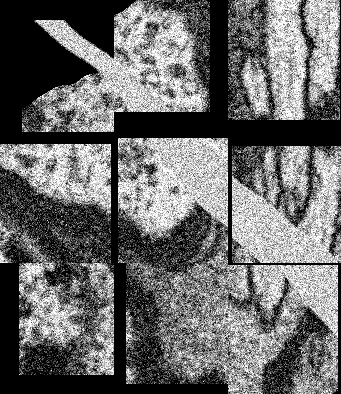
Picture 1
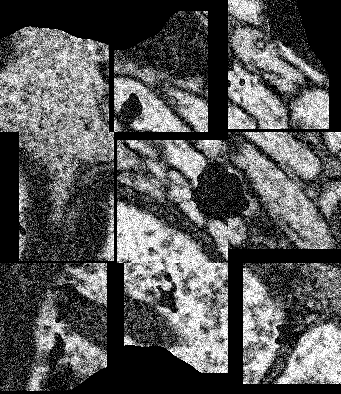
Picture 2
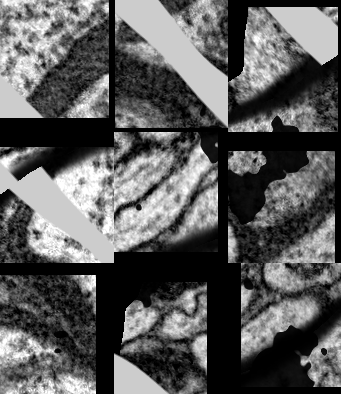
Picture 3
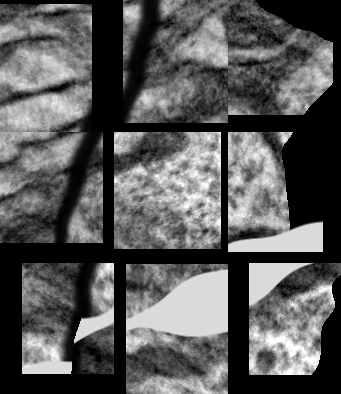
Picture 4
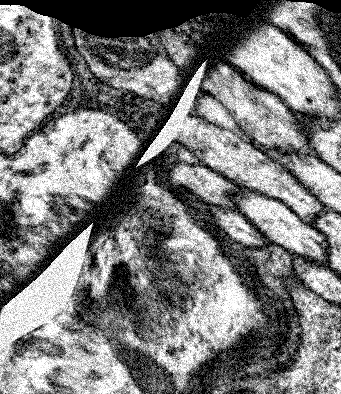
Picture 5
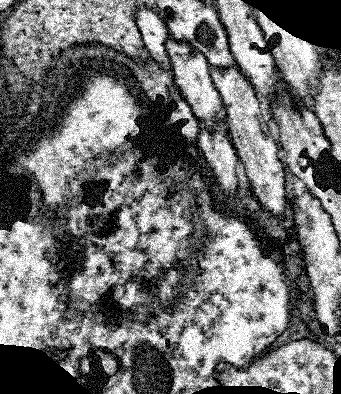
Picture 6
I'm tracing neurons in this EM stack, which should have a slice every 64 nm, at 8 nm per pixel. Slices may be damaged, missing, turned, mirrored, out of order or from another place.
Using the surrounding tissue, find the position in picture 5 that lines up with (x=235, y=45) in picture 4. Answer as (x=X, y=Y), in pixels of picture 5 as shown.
(x=117, y=70)

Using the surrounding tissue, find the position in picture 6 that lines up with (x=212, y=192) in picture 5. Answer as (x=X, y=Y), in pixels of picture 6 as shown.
(x=218, y=169)

